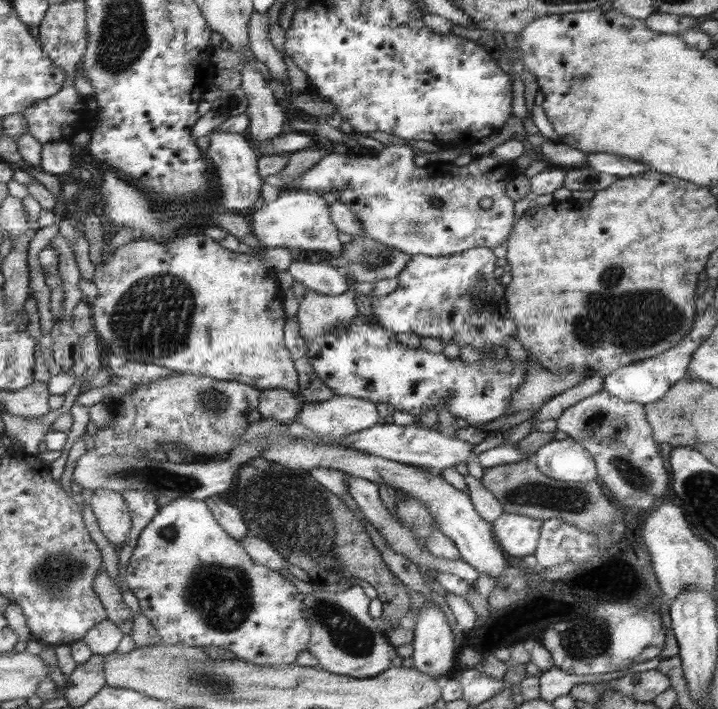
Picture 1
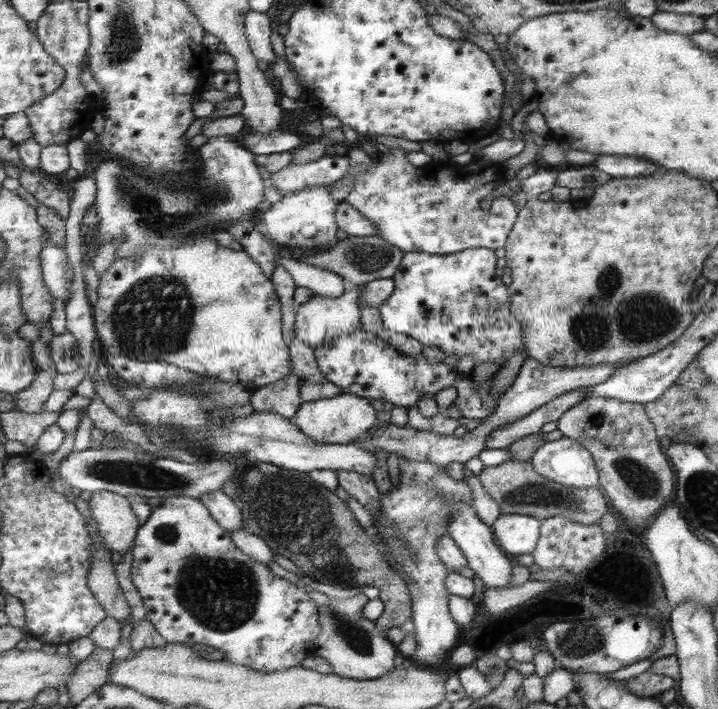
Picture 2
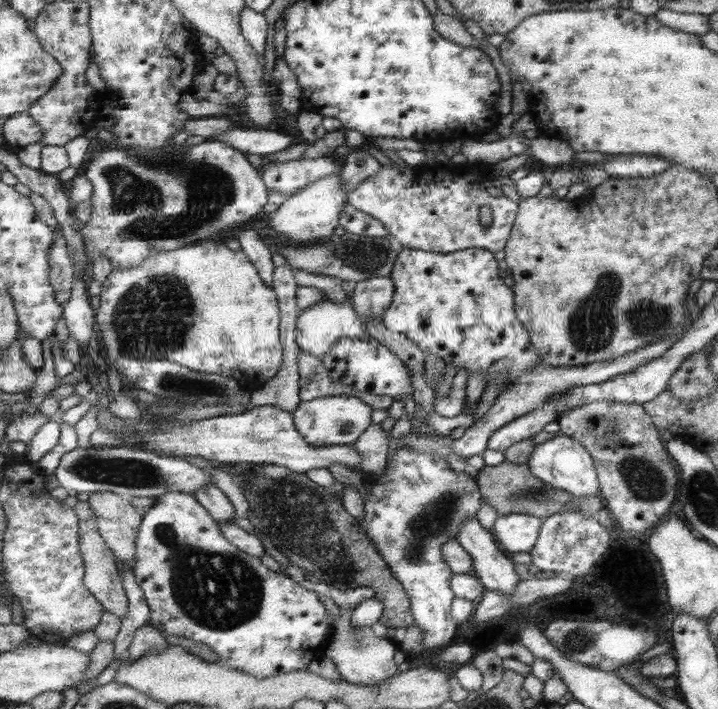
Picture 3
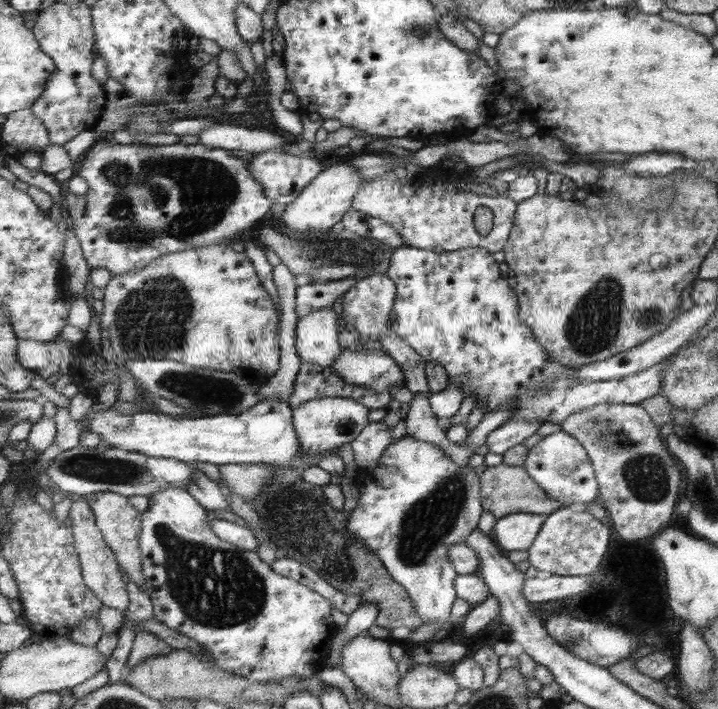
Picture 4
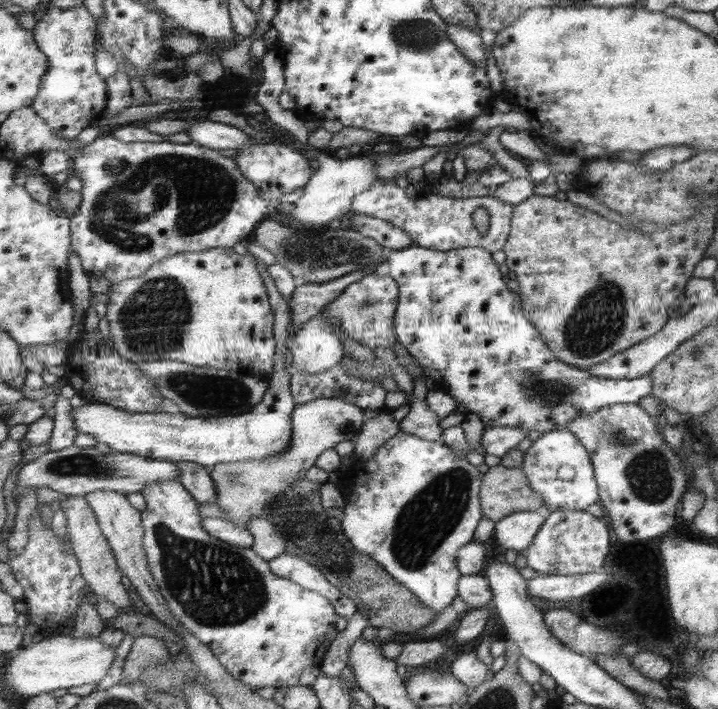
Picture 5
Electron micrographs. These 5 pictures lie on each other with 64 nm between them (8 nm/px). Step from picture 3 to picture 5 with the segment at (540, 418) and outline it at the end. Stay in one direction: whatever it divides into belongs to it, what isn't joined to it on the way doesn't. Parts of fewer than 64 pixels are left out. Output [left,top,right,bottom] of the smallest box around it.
[480,426,527,458]

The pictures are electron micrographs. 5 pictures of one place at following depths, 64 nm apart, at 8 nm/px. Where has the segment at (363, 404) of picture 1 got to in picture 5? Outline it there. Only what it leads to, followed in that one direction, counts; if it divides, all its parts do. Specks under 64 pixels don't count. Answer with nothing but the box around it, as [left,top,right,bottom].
[208,397,363,528]

